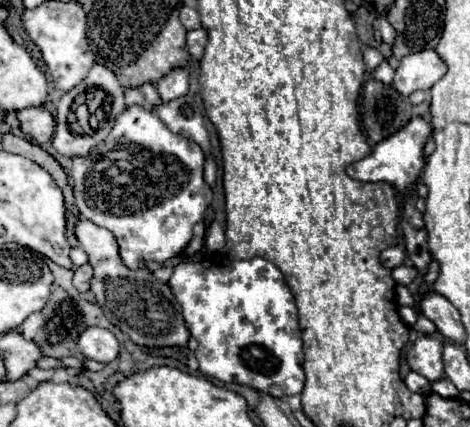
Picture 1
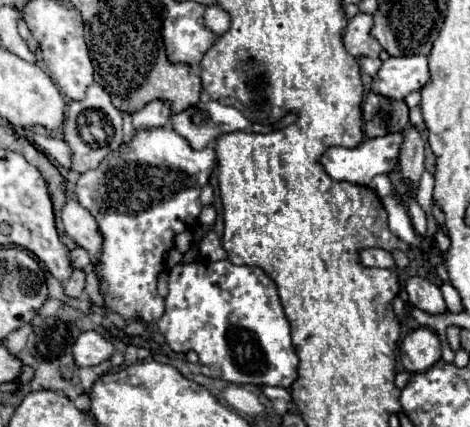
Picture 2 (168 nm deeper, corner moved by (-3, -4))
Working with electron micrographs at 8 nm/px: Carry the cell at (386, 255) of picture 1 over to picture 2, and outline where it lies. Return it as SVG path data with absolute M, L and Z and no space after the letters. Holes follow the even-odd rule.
M364 248L364 252L360 252L360 264L366 268L394 268L390 252L382 248Z

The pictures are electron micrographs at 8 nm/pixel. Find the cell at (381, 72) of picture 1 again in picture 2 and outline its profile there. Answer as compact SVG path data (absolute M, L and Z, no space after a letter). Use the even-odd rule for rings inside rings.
M358 56L356 60L358 60L358 64L360 64L362 72L364 72L364 74L368 74L368 76L374 76L374 74L378 72L378 68L380 68L380 60L378 60L378 58L368 58L368 56Z

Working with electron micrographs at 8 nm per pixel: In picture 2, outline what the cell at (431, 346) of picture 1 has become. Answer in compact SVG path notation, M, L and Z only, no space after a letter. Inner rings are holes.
M416 328L404 336L398 354L408 372L424 372L440 360L440 340L430 328Z

